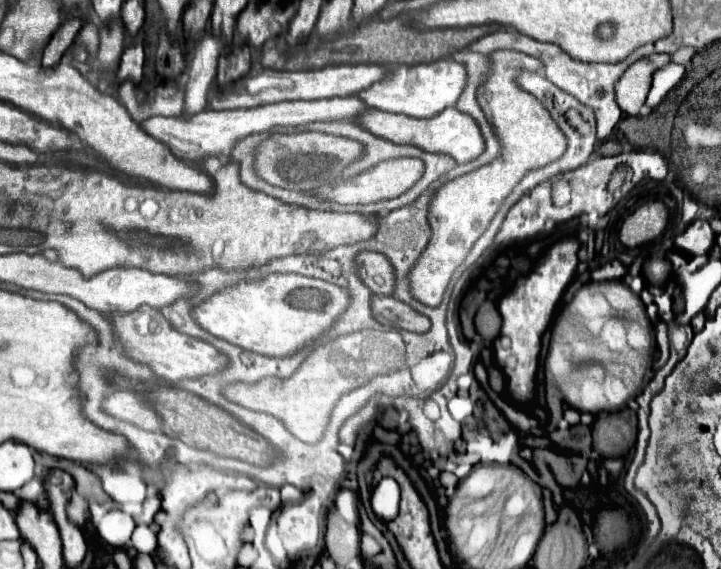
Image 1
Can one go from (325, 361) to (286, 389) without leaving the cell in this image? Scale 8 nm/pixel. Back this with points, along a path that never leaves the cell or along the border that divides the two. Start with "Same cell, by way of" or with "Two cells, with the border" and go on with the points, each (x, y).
Same cell, by way of (304, 374)

